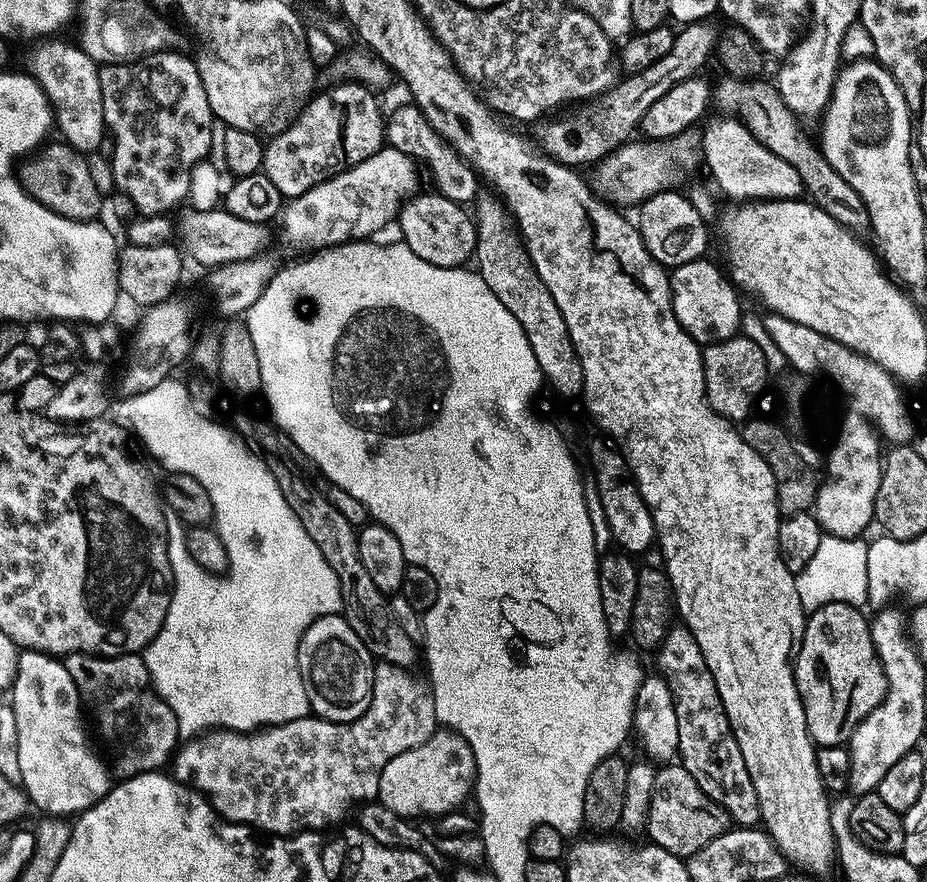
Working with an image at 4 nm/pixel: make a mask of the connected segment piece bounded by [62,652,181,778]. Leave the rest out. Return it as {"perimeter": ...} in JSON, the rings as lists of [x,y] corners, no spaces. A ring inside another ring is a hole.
{"perimeter":[[[75,652],[63,657],[62,661],[80,692],[83,707],[88,712],[92,711],[100,727],[100,736],[112,751],[110,764],[117,777],[155,772],[173,759],[181,739],[178,724],[170,706],[166,706],[152,687],[143,655],[91,656],[85,652]]]}

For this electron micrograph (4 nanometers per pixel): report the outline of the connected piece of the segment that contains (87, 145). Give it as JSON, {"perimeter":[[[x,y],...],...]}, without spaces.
{"perimeter":[[[48,40],[44,43],[41,43],[40,45],[37,45],[38,47],[32,54],[32,58],[30,60],[30,74],[35,77],[35,79],[39,82],[40,85],[43,86],[44,93],[48,96],[48,100],[52,104],[53,108],[53,115],[54,115],[54,122],[57,128],[57,131],[61,132],[62,136],[61,139],[71,145],[73,149],[76,151],[80,151],[82,153],[97,151],[101,145],[100,142],[102,140],[102,136],[106,134],[106,117],[102,114],[102,98],[101,98],[101,82],[100,82],[100,73],[99,73],[99,65],[96,63],[96,61],[90,59],[90,57],[85,54],[84,50],[77,45],[70,45],[66,44],[64,42],[58,42],[59,40]]]}

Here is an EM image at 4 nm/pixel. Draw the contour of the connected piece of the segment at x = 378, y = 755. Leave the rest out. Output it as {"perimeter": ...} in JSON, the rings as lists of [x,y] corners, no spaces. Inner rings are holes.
{"perimeter":[[[377,663],[376,673],[372,679],[372,697],[368,703],[368,709],[358,719],[349,724],[335,724],[329,720],[322,720],[315,714],[309,714],[298,718],[294,722],[274,724],[263,730],[254,732],[244,733],[230,732],[227,730],[209,730],[179,745],[178,751],[175,753],[174,759],[170,764],[171,775],[179,780],[181,784],[187,784],[189,786],[195,785],[199,791],[203,792],[211,800],[213,808],[225,820],[230,820],[234,824],[246,824],[253,830],[259,830],[261,833],[274,836],[290,836],[305,830],[327,829],[327,824],[331,820],[338,819],[348,804],[352,802],[354,802],[353,804],[372,802],[377,799],[378,778],[382,778],[382,766],[386,766],[386,762],[390,762],[390,758],[398,758],[398,754],[406,754],[406,750],[414,750],[414,746],[422,746],[422,742],[426,742],[438,731],[436,711],[434,710],[434,702],[432,701],[429,689],[423,683],[421,683],[422,685],[418,684],[410,675],[412,674],[409,671],[396,668],[392,664]]]}

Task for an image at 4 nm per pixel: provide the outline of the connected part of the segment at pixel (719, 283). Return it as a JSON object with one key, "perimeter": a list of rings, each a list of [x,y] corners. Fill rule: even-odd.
{"perimeter":[[[708,258],[686,262],[671,269],[672,305],[678,322],[701,346],[729,340],[741,331],[740,296],[736,288]]]}

